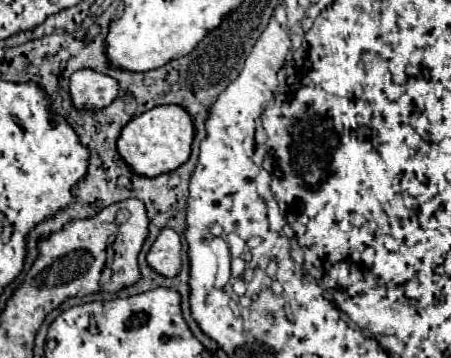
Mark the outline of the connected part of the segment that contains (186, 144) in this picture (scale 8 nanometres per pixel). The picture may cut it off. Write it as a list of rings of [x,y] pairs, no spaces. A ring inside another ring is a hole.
[[[161,105],[133,117],[121,129],[121,135],[117,139],[117,153],[135,175],[157,177],[177,169],[189,159],[191,141],[193,141],[193,123],[189,121],[185,109],[177,105]]]

